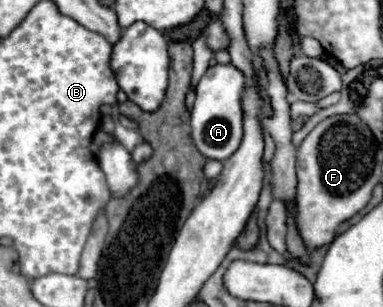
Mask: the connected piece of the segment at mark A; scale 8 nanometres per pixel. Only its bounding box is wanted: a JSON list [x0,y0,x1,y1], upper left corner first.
[191,63,245,161]

